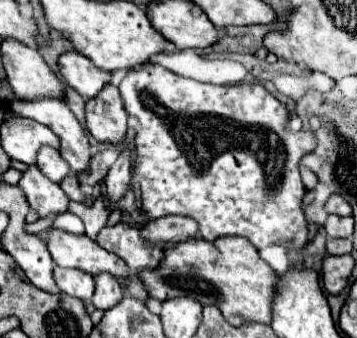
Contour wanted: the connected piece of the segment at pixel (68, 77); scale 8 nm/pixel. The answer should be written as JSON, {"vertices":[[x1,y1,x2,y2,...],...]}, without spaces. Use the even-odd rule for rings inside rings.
{"vertices":[[76,51,60,55,58,63,64,81,72,89,76,89,84,99,96,97,102,91,102,87,106,87,106,83,112,81,112,73,98,69,88,57]]}

